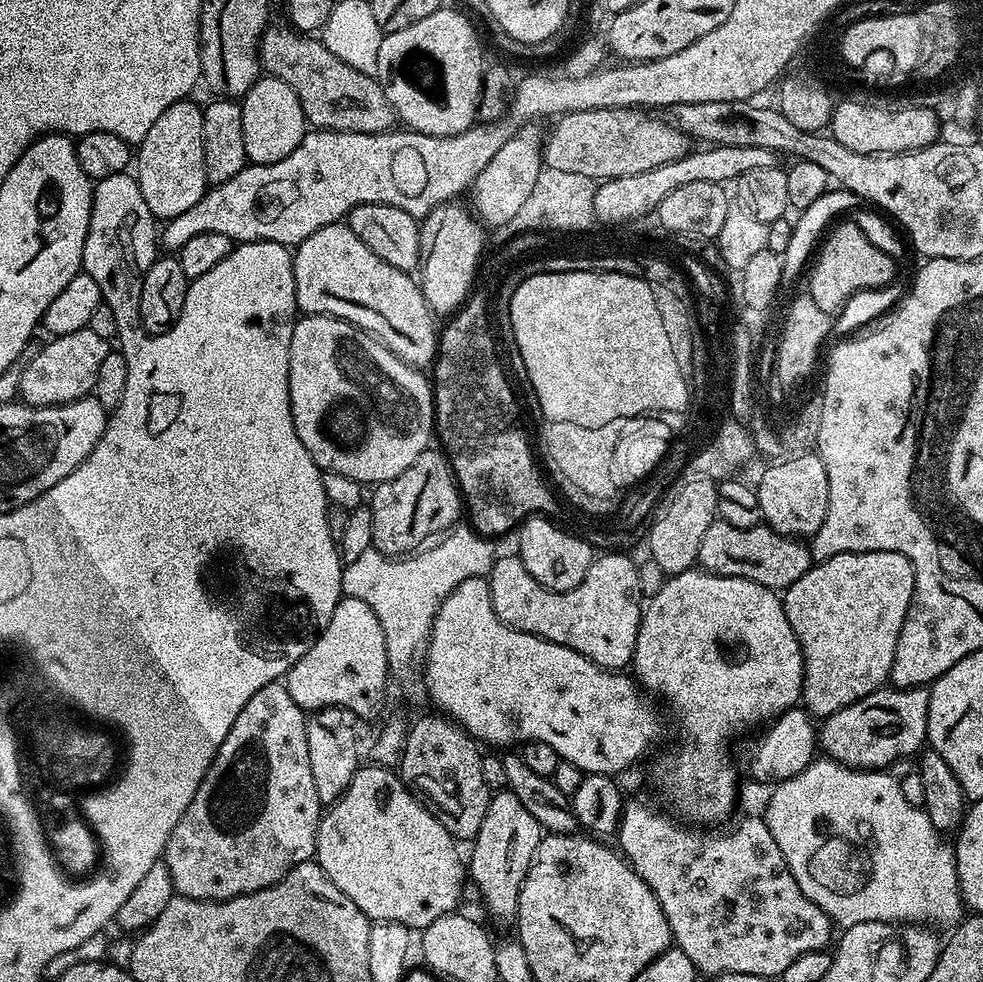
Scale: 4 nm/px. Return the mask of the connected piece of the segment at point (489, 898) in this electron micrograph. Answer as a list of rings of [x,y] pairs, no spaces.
[[[501,790],[488,801],[486,818],[482,818],[482,826],[476,839],[471,841],[472,857],[467,857],[466,872],[476,883],[480,896],[484,899],[484,908],[496,920],[515,921],[518,910],[518,898],[522,890],[522,882],[532,865],[534,850],[538,850],[542,839],[542,829],[538,822],[518,802],[514,793]]]

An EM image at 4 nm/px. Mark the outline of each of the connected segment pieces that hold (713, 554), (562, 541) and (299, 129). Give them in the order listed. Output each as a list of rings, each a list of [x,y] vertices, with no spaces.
[[[717,518],[702,537],[702,546],[698,546],[698,564],[711,576],[746,578],[750,582],[758,582],[758,586],[766,586],[772,592],[779,593],[812,569],[812,553],[800,544],[803,543],[791,536],[782,536],[767,526],[735,528]]]
[[[539,514],[528,517],[519,525],[520,549],[518,555],[530,575],[551,592],[569,592],[574,590],[586,578],[586,570],[590,570],[594,559],[594,551],[587,539],[581,535],[573,535],[565,531],[559,523]]]
[[[262,76],[242,98],[242,135],[246,159],[251,164],[272,165],[292,153],[308,130],[298,96],[280,79]]]

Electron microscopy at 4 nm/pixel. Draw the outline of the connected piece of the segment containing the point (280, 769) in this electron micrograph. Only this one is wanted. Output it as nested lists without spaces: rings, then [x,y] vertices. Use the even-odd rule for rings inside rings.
[[[284,682],[262,686],[262,690],[258,690],[254,694],[254,698],[250,698],[250,702],[246,702],[246,706],[242,706],[242,714],[238,714],[238,718],[234,718],[234,726],[230,726],[230,734],[226,734],[222,746],[215,758],[212,759],[208,773],[202,778],[190,806],[186,806],[182,818],[178,818],[164,847],[162,859],[170,870],[170,876],[174,878],[174,886],[179,895],[188,896],[192,900],[233,900],[236,896],[245,896],[251,892],[279,884],[280,879],[286,873],[294,870],[294,866],[315,857],[316,835],[320,829],[322,805],[318,798],[318,790],[314,790],[314,774],[310,771],[310,750],[306,747],[307,725],[305,709],[300,708],[298,702],[294,702],[294,698],[290,698],[290,690],[287,683]]]

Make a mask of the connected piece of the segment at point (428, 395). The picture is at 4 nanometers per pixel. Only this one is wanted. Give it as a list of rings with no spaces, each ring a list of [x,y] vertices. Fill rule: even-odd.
[[[301,315],[295,326],[292,327],[290,338],[290,366],[288,367],[288,389],[290,390],[290,410],[294,418],[294,430],[298,438],[302,438],[302,446],[310,454],[310,458],[324,472],[334,474],[346,474],[346,478],[354,478],[362,486],[375,486],[385,484],[388,480],[398,478],[402,470],[414,466],[414,462],[423,452],[429,451],[431,442],[434,440],[434,388],[429,377],[419,368],[402,362],[385,348],[376,337],[364,332],[361,328],[355,328],[350,322],[339,320],[333,316],[309,316]]]

